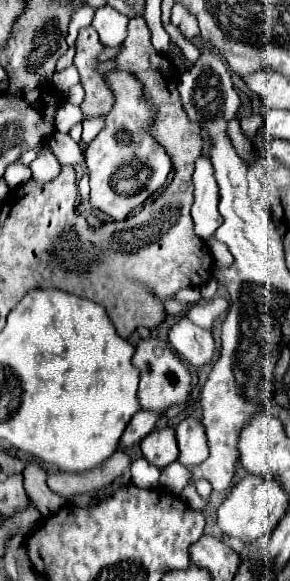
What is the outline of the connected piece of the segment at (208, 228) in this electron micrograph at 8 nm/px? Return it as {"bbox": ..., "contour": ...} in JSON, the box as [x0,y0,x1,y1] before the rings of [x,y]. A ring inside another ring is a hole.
{"bbox":[191,157,223,241],"contour":[[[199,157],[195,175],[193,175],[193,185],[195,185],[195,203],[191,209],[193,221],[195,221],[195,233],[203,241],[213,241],[213,233],[221,227],[223,217],[219,215],[219,187],[213,175],[213,165],[209,159]]]}

